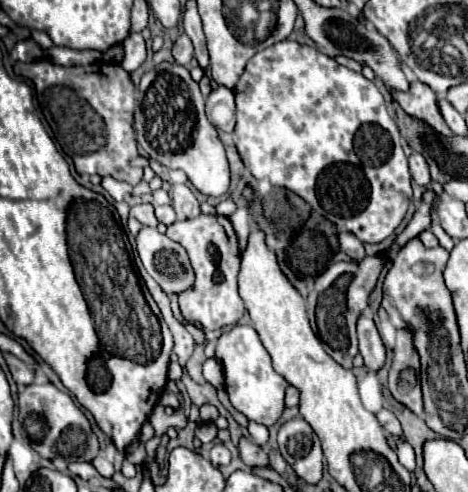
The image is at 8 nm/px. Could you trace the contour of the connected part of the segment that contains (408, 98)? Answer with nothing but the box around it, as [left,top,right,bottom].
[392,81,452,135]

